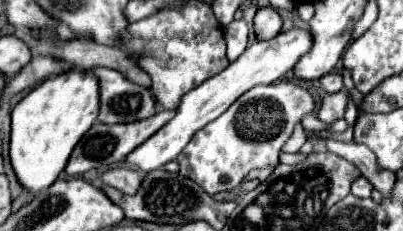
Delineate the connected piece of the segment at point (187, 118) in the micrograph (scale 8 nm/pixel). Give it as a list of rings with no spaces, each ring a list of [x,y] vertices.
[[[292,28],[288,32],[280,32],[272,40],[254,42],[226,70],[222,70],[218,76],[212,76],[210,80],[206,80],[204,84],[200,84],[198,88],[182,96],[180,106],[176,108],[176,116],[168,124],[164,124],[150,140],[146,140],[146,144],[140,144],[134,152],[130,152],[130,156],[126,156],[126,162],[134,164],[142,172],[150,172],[150,170],[162,168],[170,160],[176,160],[176,156],[184,150],[184,146],[194,136],[194,132],[198,132],[200,128],[216,120],[220,112],[224,114],[228,106],[250,88],[258,84],[274,84],[276,80],[284,78],[286,72],[290,72],[294,64],[310,50],[310,44],[312,44],[310,30],[304,30],[304,28]]]

